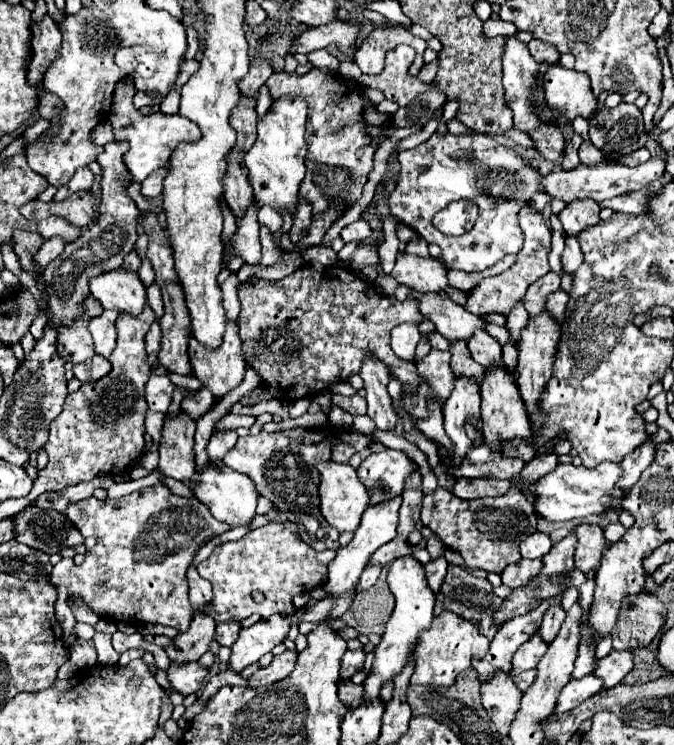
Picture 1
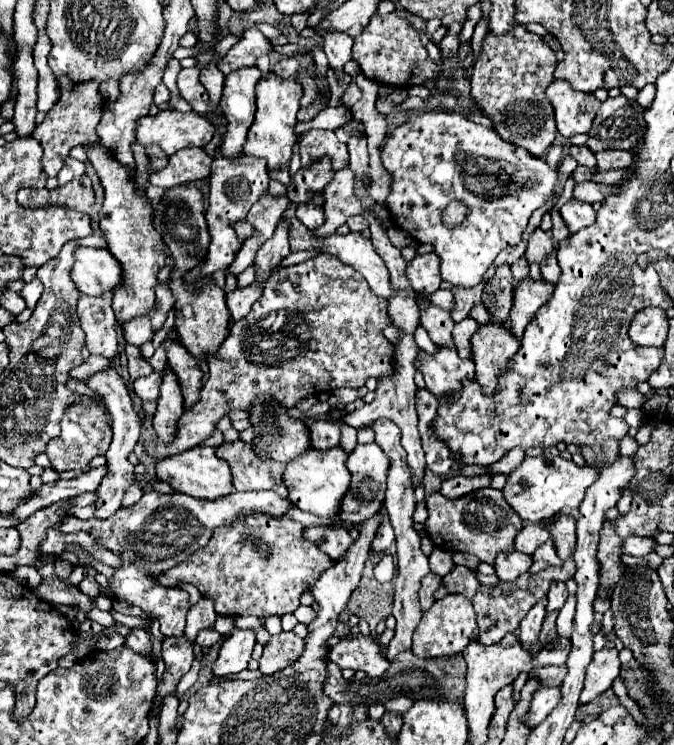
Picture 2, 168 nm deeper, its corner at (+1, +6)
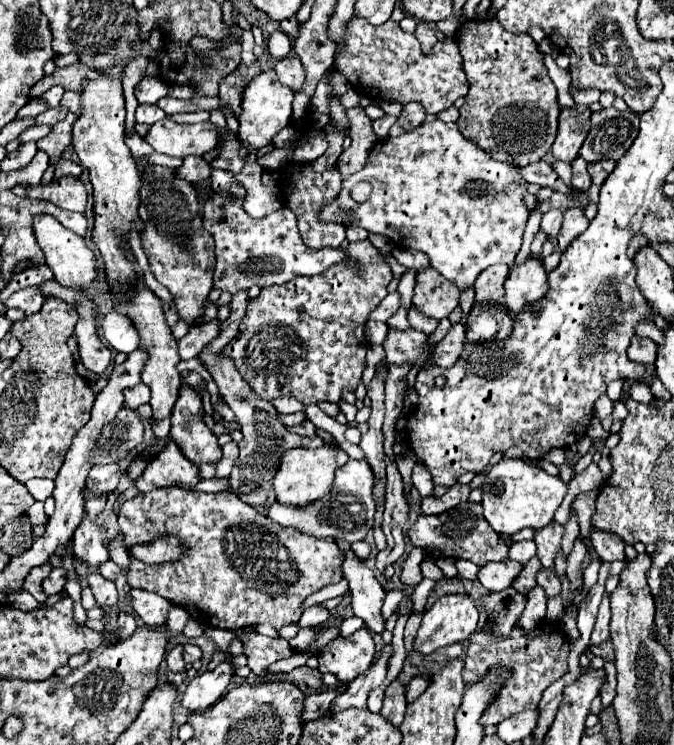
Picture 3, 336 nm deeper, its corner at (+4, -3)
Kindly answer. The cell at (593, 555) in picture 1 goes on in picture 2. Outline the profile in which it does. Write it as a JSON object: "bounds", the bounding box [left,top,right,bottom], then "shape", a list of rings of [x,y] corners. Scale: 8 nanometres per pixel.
{"bounds":[548,516,576,560],"shape":[[[558,516],[554,524],[548,526],[548,532],[554,540],[556,552],[560,560],[566,560],[572,556],[572,550],[576,546],[576,520],[572,516]]]}

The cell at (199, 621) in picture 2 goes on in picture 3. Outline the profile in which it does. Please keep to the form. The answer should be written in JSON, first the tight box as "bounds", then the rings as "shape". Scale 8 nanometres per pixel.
{"bounds":[167,643,185,671],"shape":[[[183,643],[175,645],[175,647],[169,651],[169,655],[167,655],[167,665],[169,665],[171,671],[183,671],[185,661],[181,659],[181,651],[183,651]]]}

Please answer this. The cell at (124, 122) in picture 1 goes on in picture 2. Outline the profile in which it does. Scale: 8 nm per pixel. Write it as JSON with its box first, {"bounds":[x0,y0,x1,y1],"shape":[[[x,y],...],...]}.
{"bounds":[136,110,216,156],"shape":[[[162,110],[158,112],[156,116],[144,116],[140,118],[138,122],[138,128],[136,128],[136,140],[142,144],[142,146],[148,146],[148,144],[160,144],[162,150],[172,156],[176,154],[178,150],[182,148],[190,148],[190,146],[206,146],[212,136],[216,134],[216,128],[200,114],[196,112],[188,112],[188,114],[182,114],[178,110]]]}

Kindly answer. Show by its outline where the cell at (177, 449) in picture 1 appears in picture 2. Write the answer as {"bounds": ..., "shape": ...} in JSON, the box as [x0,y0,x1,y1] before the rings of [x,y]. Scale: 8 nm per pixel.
{"bounds":[154,366,184,442],"shape":[[[166,366],[162,374],[162,386],[158,396],[158,408],[154,414],[154,430],[158,438],[164,438],[164,442],[170,442],[176,438],[176,422],[184,412],[184,400],[180,394],[180,384],[176,374],[170,366]]]}

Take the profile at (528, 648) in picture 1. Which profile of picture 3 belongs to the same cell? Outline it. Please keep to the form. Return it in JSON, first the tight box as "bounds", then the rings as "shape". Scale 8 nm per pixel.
{"bounds":[517,587,547,631],"shape":[[[535,587],[533,591],[527,593],[527,607],[517,625],[523,631],[533,631],[533,627],[537,627],[537,623],[545,619],[545,607],[547,607],[545,591],[541,591],[541,587]]]}

